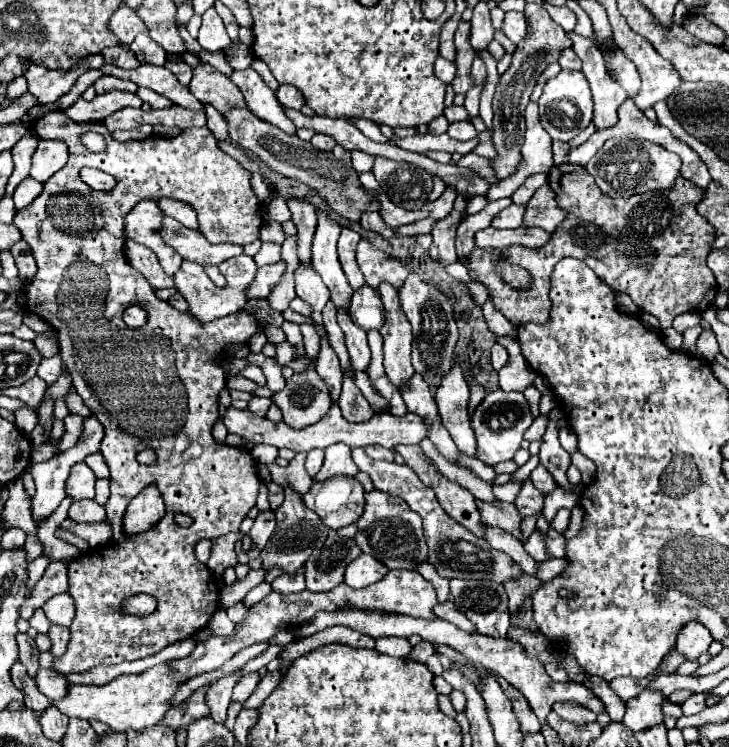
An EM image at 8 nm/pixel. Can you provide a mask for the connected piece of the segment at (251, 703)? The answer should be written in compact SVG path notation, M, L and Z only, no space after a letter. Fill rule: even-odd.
M278 671L266 673L266 677L258 683L258 687L254 689L254 693L250 695L250 699L244 701L242 707L244 707L244 709L260 709L262 701L266 701L266 697L276 689L276 685L280 683L280 679L282 679L282 675L280 675Z

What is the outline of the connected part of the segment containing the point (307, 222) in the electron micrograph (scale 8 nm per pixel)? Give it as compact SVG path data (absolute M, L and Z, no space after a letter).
M292 197L287 200L287 205L291 212L291 219L298 227L298 257L300 261L310 261L310 245L312 245L312 235L316 227L316 213L314 207L300 197Z

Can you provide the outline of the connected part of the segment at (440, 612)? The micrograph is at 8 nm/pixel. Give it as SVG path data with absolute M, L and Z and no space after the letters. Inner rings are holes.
M448 601L448 603L438 603L438 605L434 607L434 615L436 615L438 619L444 619L444 621L454 623L458 629L462 629L462 631L466 631L466 633L476 633L474 623L468 621L466 615L462 615L452 601Z

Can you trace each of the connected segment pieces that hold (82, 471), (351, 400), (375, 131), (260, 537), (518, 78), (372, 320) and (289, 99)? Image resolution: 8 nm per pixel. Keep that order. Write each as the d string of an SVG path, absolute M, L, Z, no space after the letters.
M76 463L72 467L68 483L66 483L66 493L78 501L78 499L92 499L94 497L94 481L96 475L92 475L92 469L86 463Z
M344 375L342 379L342 393L338 399L338 407L342 409L342 417L352 423L368 421L374 415L372 407L356 387L354 379L348 375Z
M356 118L349 119L349 121L352 121L352 123L354 123L354 125L356 125L356 127L358 127L358 129L360 129L360 131L371 140L378 143L387 142L386 137L384 137L380 131L379 125L373 121Z
M272 511L258 513L258 517L254 519L254 525L250 529L252 541L262 549L266 545L266 541L270 539L270 535L274 533L274 527L276 527L276 521L274 521L274 513Z
M526 3L524 17L528 21L528 37L532 41L520 41L516 45L516 51L512 55L512 65L504 75L500 75L500 83L494 93L494 121L492 121L492 143L496 147L496 157L490 159L490 165L494 173L508 175L516 169L516 163L520 161L520 147L524 143L524 109L530 101L530 93L540 77L540 73L552 63L558 61L558 55L564 47L572 47L572 41L566 37L566 31L552 21L552 17L546 13L542 5Z
M370 285L356 289L350 301L350 315L354 323L364 331L380 329L384 325L384 305L378 289L372 289Z
M280 85L278 87L278 93L276 93L278 101L284 105L284 107L290 107L290 109L302 109L304 105L304 97L300 95L300 91L296 91L296 87L292 85Z

